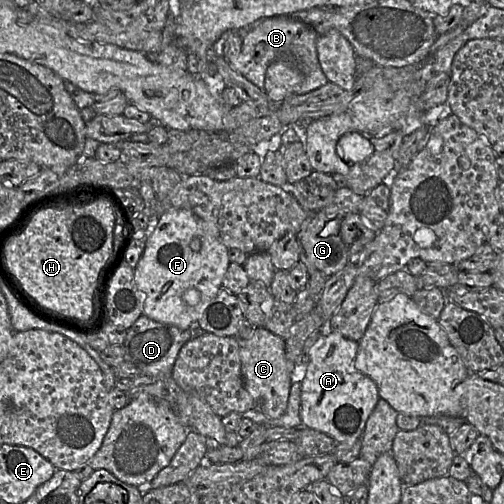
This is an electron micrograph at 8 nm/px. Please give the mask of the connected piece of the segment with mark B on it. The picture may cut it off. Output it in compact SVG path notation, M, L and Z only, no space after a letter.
M290 16L266 18L252 26L252 28L243 32L243 44L239 56L227 60L231 67L248 81L264 90L268 67L275 61L287 59L302 74L302 82L296 87L294 94L305 94L328 83L318 61L316 42L319 35L314 28L292 19Z

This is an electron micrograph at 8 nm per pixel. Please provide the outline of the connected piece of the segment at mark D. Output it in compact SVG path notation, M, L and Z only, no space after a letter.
M141 314L127 329L123 343L125 361L134 364L140 371L140 375L133 379L134 385L154 383L157 379L171 377L174 363L182 346L203 333L205 331L198 325L182 330L174 325L157 322Z

